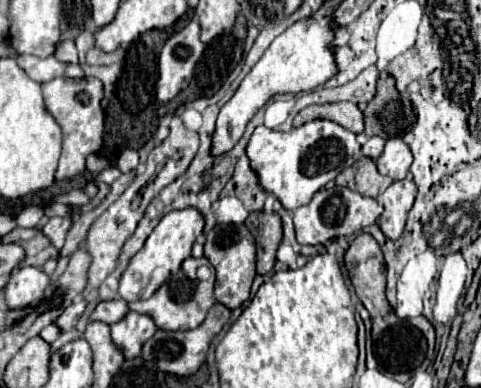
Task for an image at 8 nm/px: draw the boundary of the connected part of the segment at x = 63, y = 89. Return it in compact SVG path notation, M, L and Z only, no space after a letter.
M54 78L52 82L42 84L44 102L48 112L54 116L58 126L62 128L62 154L56 170L56 180L72 178L86 168L86 158L92 152L98 152L104 136L104 86L98 78Z

